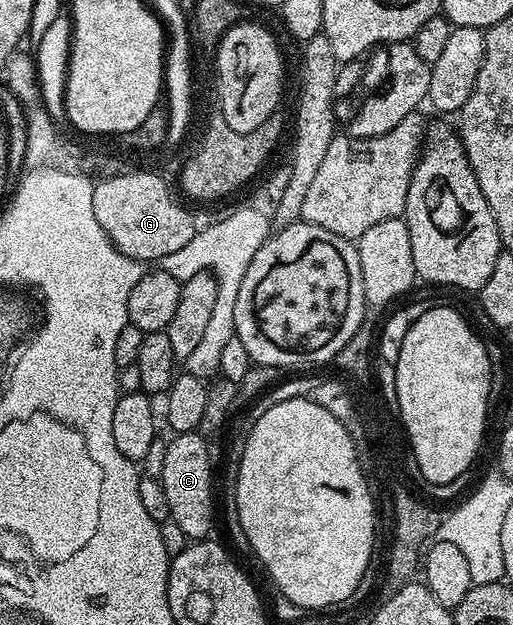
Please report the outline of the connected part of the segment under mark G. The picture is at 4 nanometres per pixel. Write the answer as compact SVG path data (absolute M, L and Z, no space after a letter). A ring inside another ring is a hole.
M130 169L129 179L117 179L106 183L106 186L94 183L92 209L96 213L96 221L100 221L100 229L104 229L120 253L139 261L160 261L168 257L168 253L176 253L176 249L192 241L196 230L195 216L183 214L174 207L170 199L167 199L163 186L164 181L160 181L150 169Z

